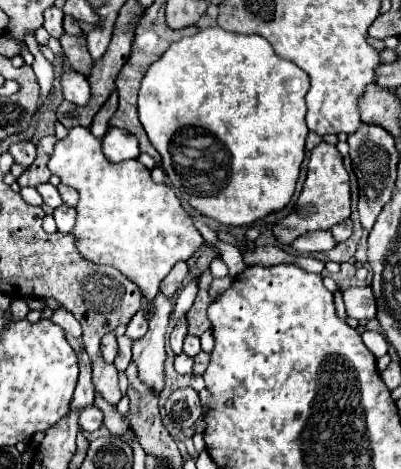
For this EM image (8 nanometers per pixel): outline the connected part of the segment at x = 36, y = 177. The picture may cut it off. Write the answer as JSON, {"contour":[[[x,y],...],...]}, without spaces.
{"contour":[[[44,136],[40,142],[38,142],[38,154],[36,154],[36,160],[34,164],[24,170],[24,174],[18,178],[18,184],[20,186],[40,186],[42,182],[48,182],[52,172],[48,170],[48,160],[50,160],[50,152],[52,152],[52,146],[54,146],[54,140],[56,136]]]}

